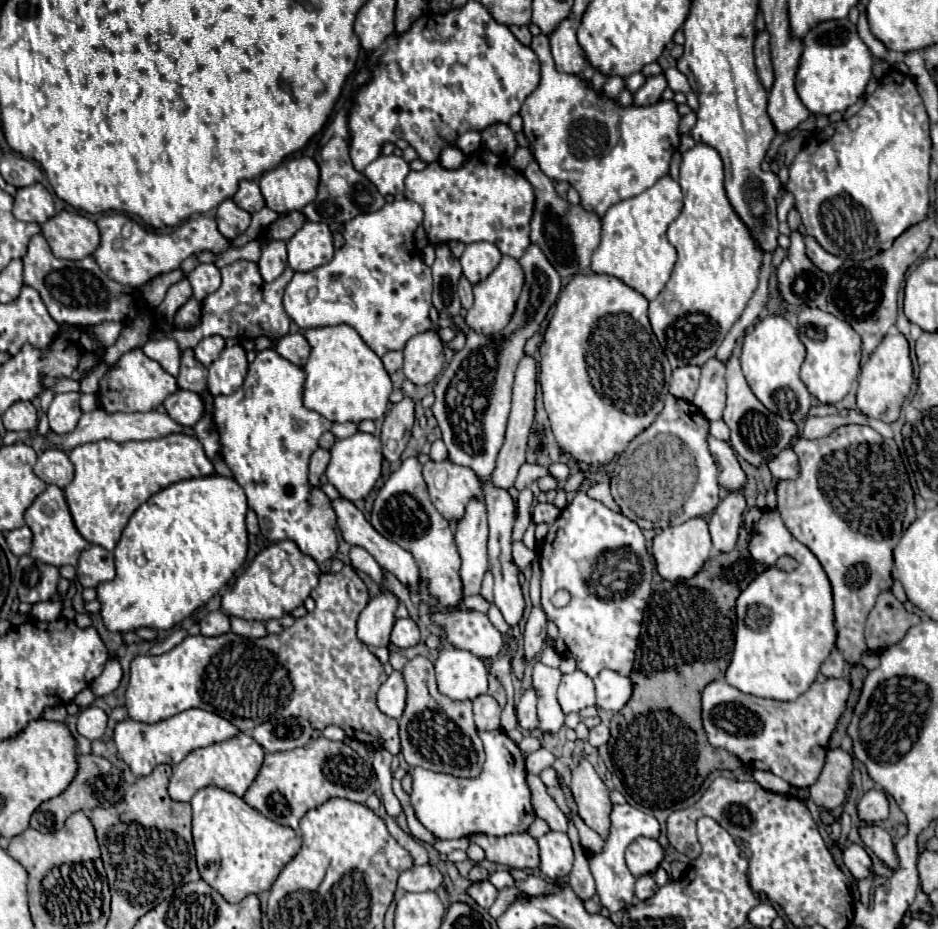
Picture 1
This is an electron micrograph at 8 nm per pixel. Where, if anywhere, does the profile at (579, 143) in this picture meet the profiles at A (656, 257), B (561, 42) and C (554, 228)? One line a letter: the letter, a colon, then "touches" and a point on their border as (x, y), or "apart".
A: touches (633, 195)
B: touches (553, 60)
C: touches (543, 171)

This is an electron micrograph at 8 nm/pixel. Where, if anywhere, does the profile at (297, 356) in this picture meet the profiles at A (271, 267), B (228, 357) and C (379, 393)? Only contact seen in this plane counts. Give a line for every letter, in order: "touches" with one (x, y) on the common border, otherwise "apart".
A: apart
B: apart
C: touches (309, 345)

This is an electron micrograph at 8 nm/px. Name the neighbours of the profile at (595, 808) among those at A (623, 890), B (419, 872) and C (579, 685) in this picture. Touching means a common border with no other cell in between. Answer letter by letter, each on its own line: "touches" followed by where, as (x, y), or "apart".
A: touches (609, 822)
B: apart
C: apart

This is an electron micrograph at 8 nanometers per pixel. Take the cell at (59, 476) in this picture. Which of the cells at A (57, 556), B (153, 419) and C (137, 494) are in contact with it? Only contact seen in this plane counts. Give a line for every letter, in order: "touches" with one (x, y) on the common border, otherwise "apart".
A: touches (56, 485)
B: touches (59, 447)
C: touches (74, 470)

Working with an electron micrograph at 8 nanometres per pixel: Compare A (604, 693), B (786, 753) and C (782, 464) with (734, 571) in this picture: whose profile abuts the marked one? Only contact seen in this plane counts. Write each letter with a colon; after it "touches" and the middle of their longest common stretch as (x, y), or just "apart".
A: touches (629, 696)
B: touches (703, 726)
C: apart

